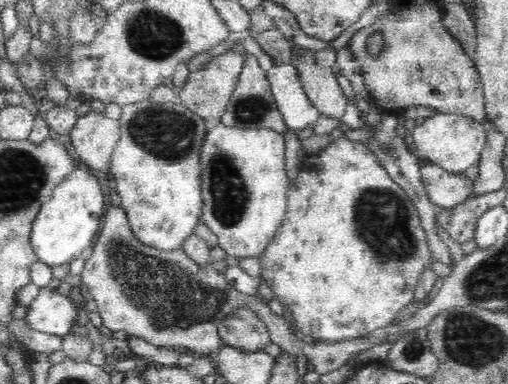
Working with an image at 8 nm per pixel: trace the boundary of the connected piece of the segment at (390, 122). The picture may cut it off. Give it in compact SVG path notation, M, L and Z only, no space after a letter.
M384 111L383 124L377 126L371 125L371 128L375 130L375 132L371 132L375 139L372 139L369 144L367 144L367 147L371 149L371 153L375 155L375 158L379 159L379 163L381 163L381 166L385 167L391 179L403 188L407 196L412 200L412 204L417 207L417 212L419 213L420 221L425 231L427 247L429 251L431 251L433 259L450 265L453 268L451 253L449 253L449 249L447 249L445 243L438 237L435 229L436 216L435 209L433 208L435 204L431 202L427 194L427 189L423 184L418 156L413 151L413 147L405 145L405 138L401 138L396 134L397 124L398 118L393 117L388 111Z

